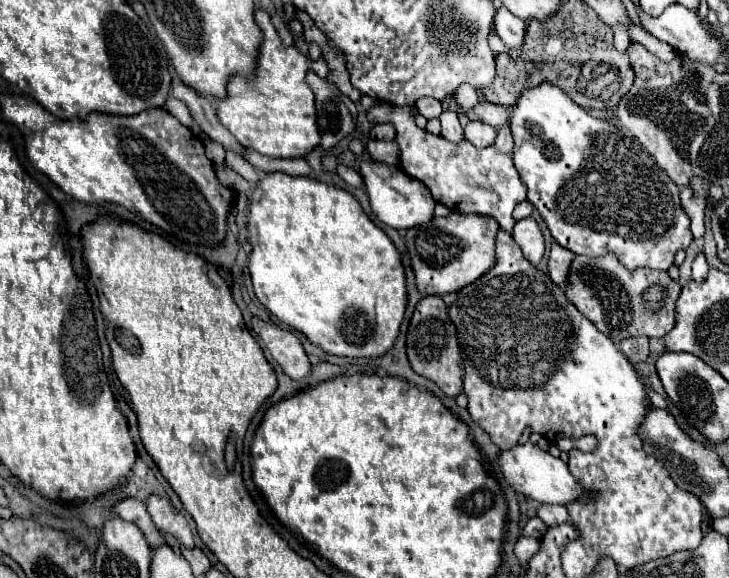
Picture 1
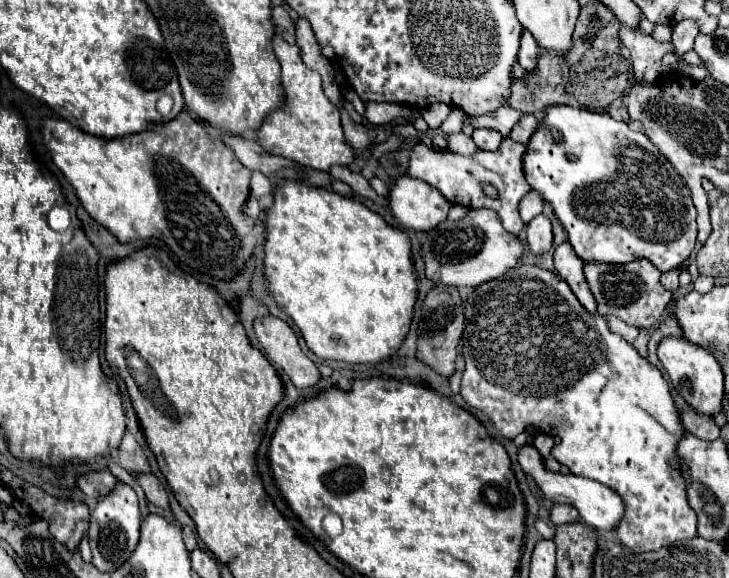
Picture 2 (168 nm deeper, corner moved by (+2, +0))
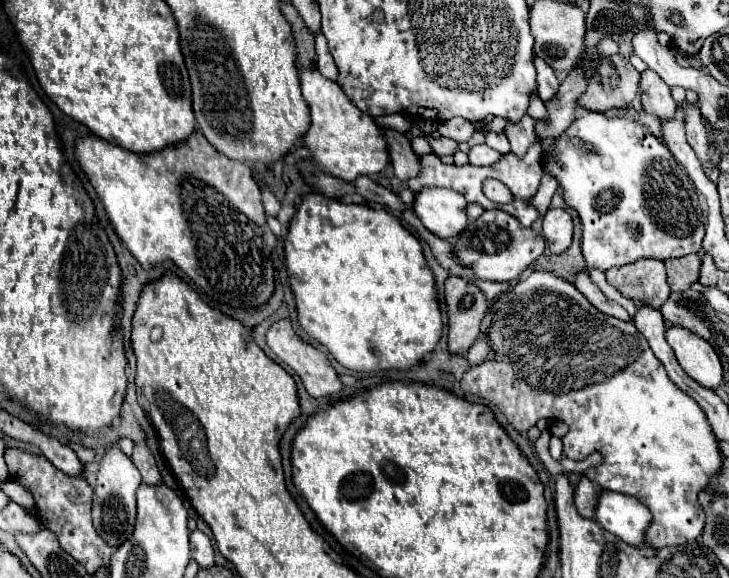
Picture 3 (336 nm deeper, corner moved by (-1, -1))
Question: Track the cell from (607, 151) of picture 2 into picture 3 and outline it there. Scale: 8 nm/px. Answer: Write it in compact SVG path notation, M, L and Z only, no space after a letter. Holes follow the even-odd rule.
M586 112L580 118L576 118L562 136L556 138L550 154L544 160L544 172L548 172L550 176L554 176L562 188L562 196L564 202L574 208L580 216L580 222L584 226L584 238L582 238L582 254L584 260L588 264L588 268L598 268L598 270L608 270L612 266L622 266L622 264L630 264L636 262L640 258L654 258L654 260L670 260L670 258L680 258L686 254L694 254L700 252L702 248L702 240L704 240L704 214L702 208L698 204L698 194L694 190L694 184L690 182L688 174L684 172L684 168L674 160L674 156L670 154L670 150L642 124L638 124L636 120L628 120L628 118L606 118L604 114L598 112Z

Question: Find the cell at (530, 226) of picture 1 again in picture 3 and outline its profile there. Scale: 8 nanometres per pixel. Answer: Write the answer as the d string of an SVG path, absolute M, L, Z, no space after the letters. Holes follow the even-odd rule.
M548 210L542 220L542 236L552 254L562 254L572 242L572 218L566 210Z

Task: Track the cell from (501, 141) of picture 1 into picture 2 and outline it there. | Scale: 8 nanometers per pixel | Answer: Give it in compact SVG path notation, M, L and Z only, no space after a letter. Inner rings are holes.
M523 115L521 117L521 121L517 123L517 127L511 131L511 139L517 139L517 141L523 141L523 143L527 143L529 139L531 139L531 135L535 133L535 129L537 129L537 125L539 125L539 119L535 117L535 115Z

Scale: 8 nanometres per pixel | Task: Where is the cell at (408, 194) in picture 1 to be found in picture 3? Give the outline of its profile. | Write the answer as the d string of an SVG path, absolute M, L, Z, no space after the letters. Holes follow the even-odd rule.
M422 188L414 196L412 210L420 222L440 238L452 238L466 228L466 198L444 188Z

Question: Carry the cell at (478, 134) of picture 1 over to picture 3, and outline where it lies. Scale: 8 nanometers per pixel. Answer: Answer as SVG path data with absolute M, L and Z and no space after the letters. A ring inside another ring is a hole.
M486 134L486 144L490 146L490 148L494 148L494 150L498 150L500 154L506 154L506 152L510 152L510 142L508 142L508 138L506 138L506 134Z

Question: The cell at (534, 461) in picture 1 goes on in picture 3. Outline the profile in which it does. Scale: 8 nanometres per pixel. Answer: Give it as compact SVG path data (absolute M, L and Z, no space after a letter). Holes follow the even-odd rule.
M604 490L598 494L596 522L626 544L638 546L644 542L644 530L650 524L650 510L634 496Z

